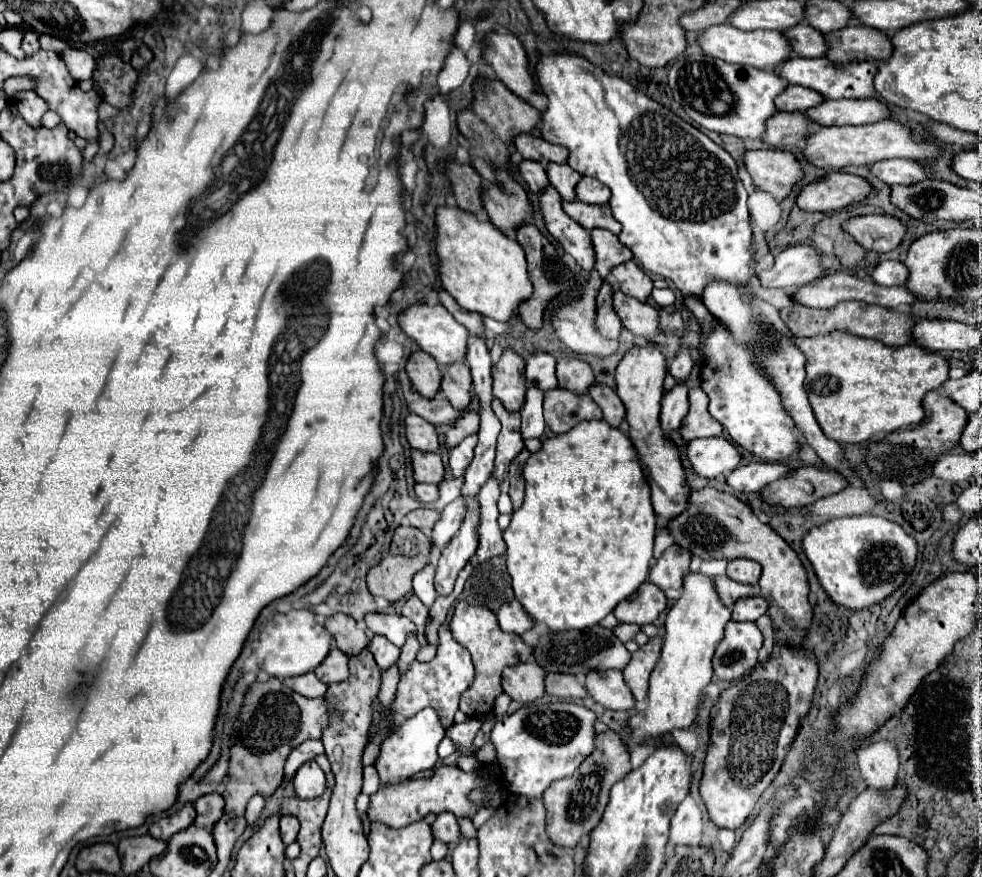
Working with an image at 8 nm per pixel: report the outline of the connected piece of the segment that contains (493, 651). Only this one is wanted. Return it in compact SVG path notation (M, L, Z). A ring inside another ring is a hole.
M459 602L455 606L455 614L453 614L449 628L451 628L453 638L469 650L469 654L473 658L473 666L475 666L475 680L473 680L471 688L467 688L461 694L459 710L469 718L485 718L493 710L495 698L503 692L503 688L501 688L503 668L527 662L531 656L531 648L519 636L503 632L499 628L493 612L489 612L487 608L481 608L481 606L465 604L465 602Z

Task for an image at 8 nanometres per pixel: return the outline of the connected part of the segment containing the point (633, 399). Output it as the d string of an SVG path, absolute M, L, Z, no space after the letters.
M655 344L647 346L633 346L617 366L617 396L623 400L627 408L627 424L629 424L629 438L637 450L641 460L641 468L647 476L651 486L651 500L657 512L657 526L667 528L673 516L679 516L685 510L687 496L691 488L685 482L685 470L681 466L679 450L673 442L669 442L659 426L659 410L661 410L661 396L663 396L663 380L667 374L667 360L655 348Z

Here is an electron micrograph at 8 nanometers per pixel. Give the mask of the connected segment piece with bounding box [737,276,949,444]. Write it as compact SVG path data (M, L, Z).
M755 276L745 285L739 285L737 289L746 298L751 306L753 304L761 314L761 319L771 325L782 335L793 341L793 344L803 352L805 356L805 390L809 394L811 408L815 412L815 418L823 430L823 434L835 442L863 442L869 440L877 432L893 432L899 428L907 428L913 424L923 422L925 412L921 408L921 400L929 390L939 388L949 378L949 364L939 354L929 354L915 344L901 346L901 348L889 348L877 340L867 340L859 336L847 336L845 332L831 332L829 336L815 336L815 338L797 338L788 330L780 318L780 314L769 303L758 298L753 288L760 285Z

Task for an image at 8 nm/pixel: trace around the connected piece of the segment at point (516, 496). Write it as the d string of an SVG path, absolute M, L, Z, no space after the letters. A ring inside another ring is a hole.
M523 448L519 454L517 454L517 458L511 462L511 468L509 468L509 484L511 484L511 488L509 488L509 496L511 496L511 502L513 502L513 510L517 510L521 504L523 504L523 496L525 496L525 480L523 480L523 476L521 476L521 470L523 470L523 464L525 464L525 460L529 458L529 450L527 448Z

